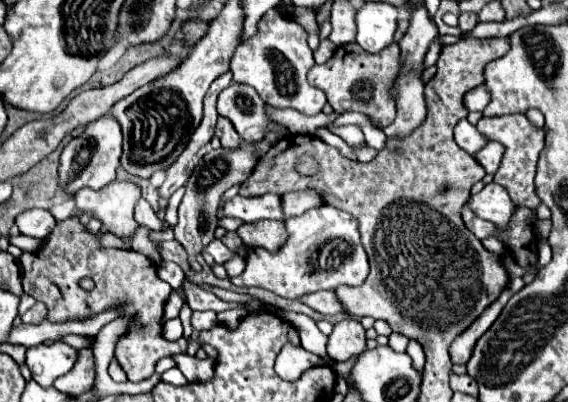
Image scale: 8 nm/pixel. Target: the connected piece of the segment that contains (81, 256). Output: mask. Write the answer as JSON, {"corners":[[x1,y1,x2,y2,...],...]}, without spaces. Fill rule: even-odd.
{"corners":[[79,218,57,222,55,230,43,240,39,250,21,254,19,264,23,270,23,288,29,296,47,306,47,320,51,322,83,320,85,316,93,316,111,308,117,298,129,300,123,308,123,314,135,314,137,318,129,326,127,334,121,336,115,348,115,358,131,382,141,382,153,376,155,364,161,358,185,354,187,340,181,338,177,342,167,342,161,336,161,316,165,300,171,294,171,286,157,276,155,264,139,252,103,248,99,244,101,234,105,234,105,230,91,234,79,222],[81,278,91,278,95,288,89,292,83,290,77,284]]}

